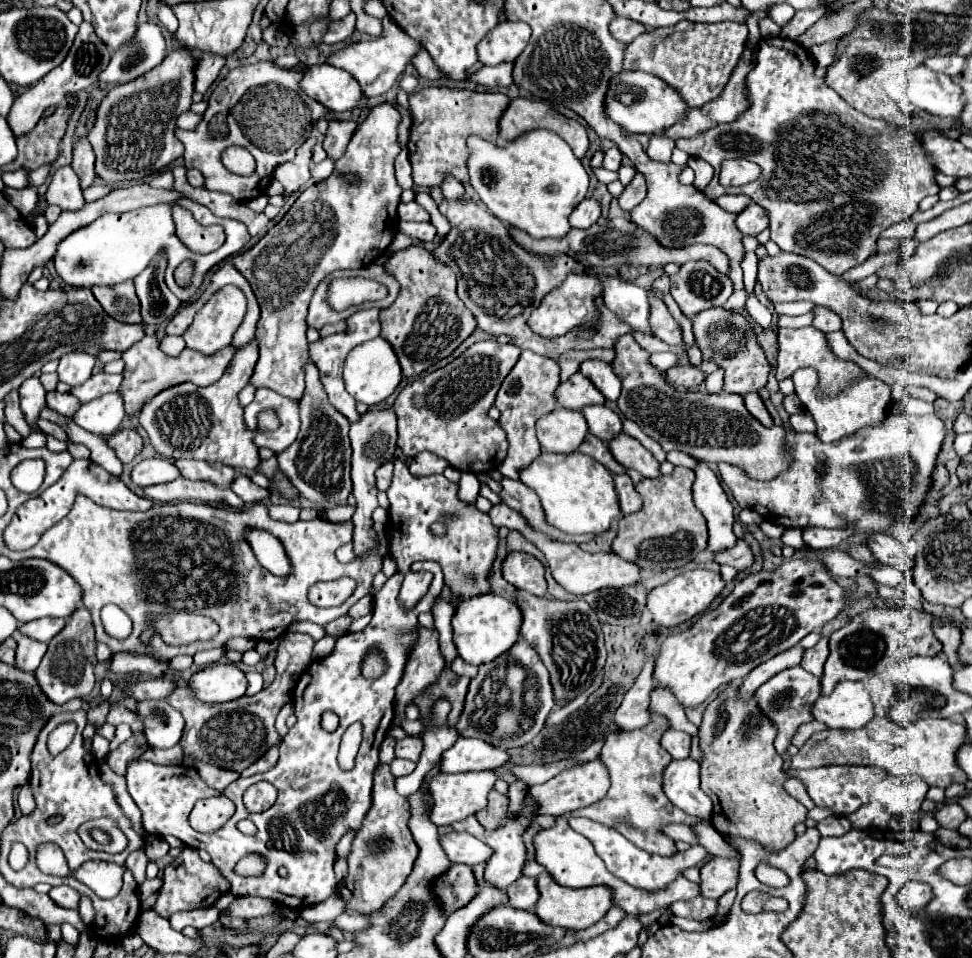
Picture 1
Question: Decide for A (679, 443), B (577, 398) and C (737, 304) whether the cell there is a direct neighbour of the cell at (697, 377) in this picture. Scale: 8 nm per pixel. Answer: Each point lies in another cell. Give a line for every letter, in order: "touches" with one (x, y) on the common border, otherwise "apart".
A: touches (676, 385)
B: apart
C: apart

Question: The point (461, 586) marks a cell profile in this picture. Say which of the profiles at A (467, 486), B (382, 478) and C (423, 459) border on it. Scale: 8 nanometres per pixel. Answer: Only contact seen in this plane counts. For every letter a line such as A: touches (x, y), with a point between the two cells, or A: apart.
A: touches (461, 499)
B: touches (392, 476)
C: touches (421, 477)

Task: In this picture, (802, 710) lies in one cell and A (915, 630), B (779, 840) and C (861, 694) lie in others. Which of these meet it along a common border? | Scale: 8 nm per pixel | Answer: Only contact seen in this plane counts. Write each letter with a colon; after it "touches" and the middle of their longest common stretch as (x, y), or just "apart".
A: touches (820, 686)
B: touches (771, 724)
C: touches (812, 707)

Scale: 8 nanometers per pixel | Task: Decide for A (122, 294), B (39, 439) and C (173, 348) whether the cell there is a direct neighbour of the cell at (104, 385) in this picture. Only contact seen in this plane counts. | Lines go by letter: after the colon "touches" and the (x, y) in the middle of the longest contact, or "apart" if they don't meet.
A: apart
B: apart
C: apart

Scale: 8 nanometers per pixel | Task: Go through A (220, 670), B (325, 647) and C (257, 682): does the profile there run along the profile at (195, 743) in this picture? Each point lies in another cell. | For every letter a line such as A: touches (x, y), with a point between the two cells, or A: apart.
A: touches (210, 702)
B: touches (312, 651)
C: touches (255, 693)

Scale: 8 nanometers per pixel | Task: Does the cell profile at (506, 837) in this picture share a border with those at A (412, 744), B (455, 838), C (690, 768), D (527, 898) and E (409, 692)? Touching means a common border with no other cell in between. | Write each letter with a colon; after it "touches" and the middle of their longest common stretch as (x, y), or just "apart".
A: apart
B: touches (490, 847)
C: apart
D: touches (514, 882)
E: apart

